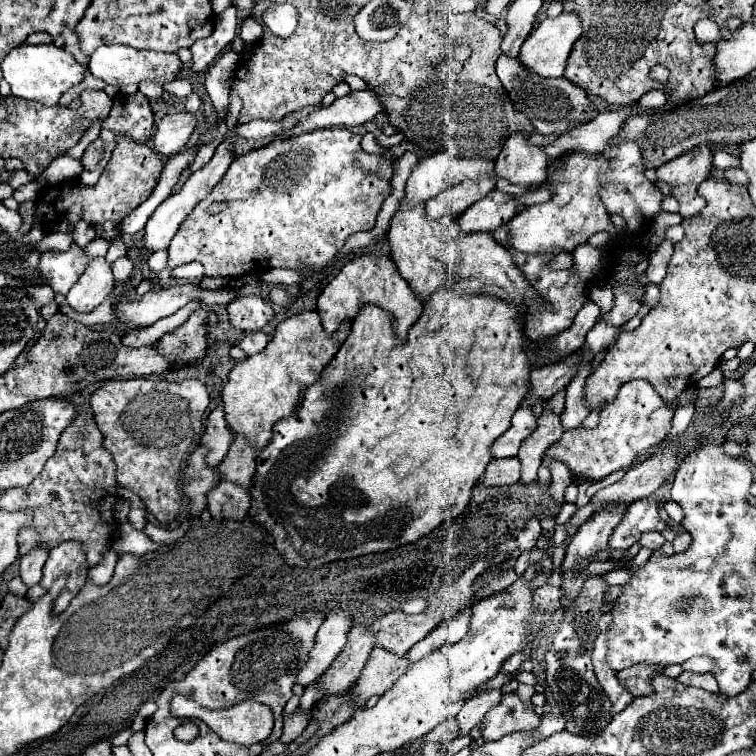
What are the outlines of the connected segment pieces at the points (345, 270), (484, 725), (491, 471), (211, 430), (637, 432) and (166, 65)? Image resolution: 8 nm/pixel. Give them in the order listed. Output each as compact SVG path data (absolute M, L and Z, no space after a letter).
M362 253L352 255L350 261L340 269L340 273L326 283L318 297L318 313L322 317L322 325L328 333L334 333L344 319L354 319L358 309L366 303L374 303L396 317L394 329L400 339L406 339L408 327L420 317L422 301L410 289L410 283L400 275L398 267L390 257L376 255L376 253Z
M504 693L502 701L494 705L478 723L482 729L484 741L498 741L500 737L514 733L514 731L528 731L538 727L540 717L526 707L518 693Z
M516 457L510 459L492 459L484 471L482 485L496 487L496 485L512 485L520 479L520 461Z
M216 407L206 421L206 433L202 437L202 443L210 447L210 453L206 455L206 463L210 463L210 467L216 467L224 455L228 453L228 447L234 441L234 433L226 423L226 415L222 407Z
M642 379L624 383L618 389L614 401L602 407L598 427L594 429L578 427L566 431L558 443L546 449L542 465L550 467L552 461L558 461L566 465L568 471L580 479L600 481L618 469L630 467L638 455L646 453L650 447L660 445L662 439L670 433L674 411L676 409L670 407L666 401L662 401L662 397L650 387L650 383Z
M102 45L90 55L88 71L102 79L106 85L112 87L124 87L140 81L156 81L156 83L166 83L172 81L178 71L180 71L180 59L174 53L156 53L156 51L138 51L128 45Z

